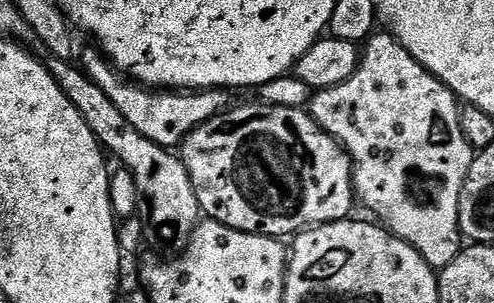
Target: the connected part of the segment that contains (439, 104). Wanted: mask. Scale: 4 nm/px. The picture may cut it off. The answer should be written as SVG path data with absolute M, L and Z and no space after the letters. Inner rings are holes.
M386 32L372 33L371 37L366 39L365 45L361 50L359 67L355 69L353 76L349 76L349 80L345 80L345 84L337 84L333 88L314 91L309 103L311 119L326 134L336 138L343 145L349 157L351 157L351 189L355 192L358 205L361 204L365 209L372 210L376 214L374 217L386 229L390 230L401 241L411 245L432 268L448 266L457 257L461 249L459 201L461 200L463 185L469 176L469 168L475 159L476 151L471 149L471 141L465 136L465 132L461 128L461 120L459 119L460 109L460 99L456 98L454 92L441 79L430 74L416 58L409 56L407 49L392 34Z

